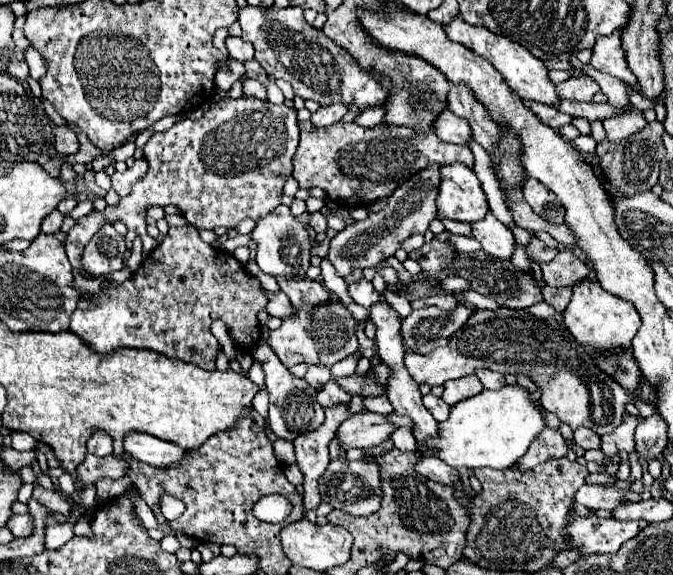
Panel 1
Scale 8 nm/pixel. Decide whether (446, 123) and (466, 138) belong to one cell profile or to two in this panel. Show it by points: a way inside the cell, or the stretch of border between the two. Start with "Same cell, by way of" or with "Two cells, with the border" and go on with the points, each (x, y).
Same cell, by way of (465, 135)

